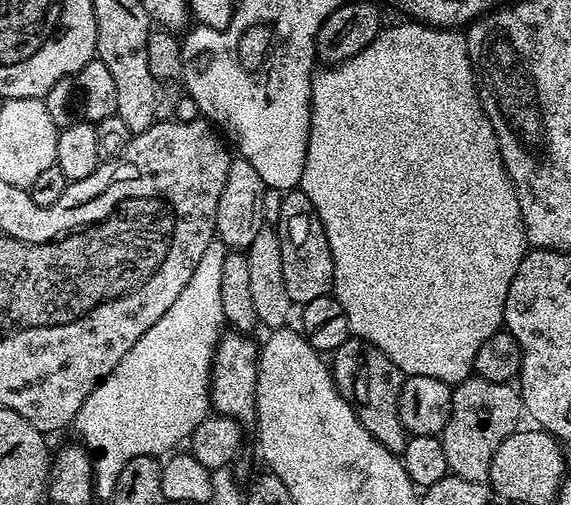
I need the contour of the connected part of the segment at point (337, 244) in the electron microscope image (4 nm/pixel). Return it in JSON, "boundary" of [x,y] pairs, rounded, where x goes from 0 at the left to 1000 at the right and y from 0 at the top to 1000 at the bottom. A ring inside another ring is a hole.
{"boundary":[[[723,38],[706,44],[685,57],[671,55],[660,77],[616,117],[552,143],[543,162],[543,273],[525,380],[546,394],[546,410],[553,410],[560,442],[567,442],[585,523],[581,584],[602,608],[602,624],[609,624],[615,661],[673,695],[711,747],[750,743],[750,750],[800,758],[827,745],[834,695],[881,650],[883,592],[890,592],[890,568],[897,568],[897,552],[925,499],[921,451],[900,364],[879,327],[869,259],[837,194],[837,162],[823,129],[814,71]]]}

